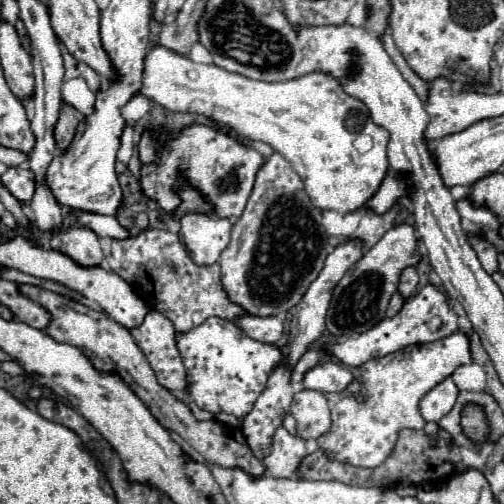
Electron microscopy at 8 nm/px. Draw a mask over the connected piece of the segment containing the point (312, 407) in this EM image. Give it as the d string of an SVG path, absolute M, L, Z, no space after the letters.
M301 390L293 396L291 414L297 420L297 434L305 440L319 438L331 428L327 398L315 390Z

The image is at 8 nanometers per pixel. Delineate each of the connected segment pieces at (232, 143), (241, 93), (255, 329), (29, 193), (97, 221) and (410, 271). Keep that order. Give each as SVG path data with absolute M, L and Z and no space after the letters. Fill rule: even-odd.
M193 124L189 128L183 130L181 136L175 138L165 138L159 136L157 140L151 138L151 132L145 132L139 144L139 154L141 154L141 162L143 162L143 170L141 170L141 186L145 190L145 194L153 200L157 200L161 204L161 208L171 214L177 206L179 206L179 196L173 190L173 182L177 180L177 174L181 172L185 178L191 180L191 184L195 188L199 188L207 200L213 202L217 216L227 218L227 216L239 216L249 200L253 182L255 182L255 174L261 168L261 164L265 162L265 158L253 150L247 148L243 144L239 144L237 140L233 140L231 136L213 130L209 126L201 126L201 124ZM159 144L167 144L169 156L163 164L159 164L161 152L159 152Z
M157 44L145 56L143 84L139 94L161 104L171 112L201 114L223 126L233 128L247 140L267 142L275 152L283 154L289 160L293 170L301 176L305 192L311 198L311 204L321 210L335 210L339 214L357 212L373 198L383 178L387 176L385 160L387 160L389 132L377 126L373 120L369 124L367 106L361 100L349 96L343 90L341 82L325 72L309 72L301 78L285 82L261 82L261 80L251 80L247 76L239 76L235 72L227 72L215 66L215 62L211 62L209 66L193 62L187 56L171 52L169 48ZM367 134L371 136L371 148L367 148L365 138L361 138Z
M237 316L233 320L249 338L259 340L259 342L267 342L267 344L275 344L281 334L283 334L283 324L279 322L279 318L261 318L261 316Z
M9 168L3 176L1 182L7 186L7 190L21 202L29 202L35 192L35 174L31 170L21 170L21 168Z
M75 210L73 214L83 226L89 226L97 236L109 236L117 240L123 240L129 236L129 232L117 222L115 216L101 216L101 214L91 214L91 212L81 212L81 210Z
M405 268L401 274L401 282L399 282L399 294L403 296L403 300L409 300L413 296L417 288L417 270L415 268Z

